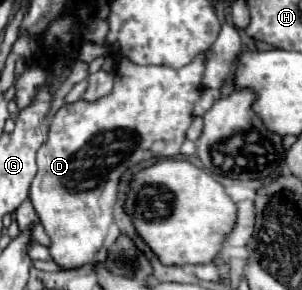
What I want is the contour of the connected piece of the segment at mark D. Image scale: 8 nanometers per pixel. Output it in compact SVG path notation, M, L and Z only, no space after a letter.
M205 50L203 54L199 54L199 58L193 58L187 66L175 70L175 68L159 68L159 66L139 66L139 64L133 64L129 58L121 58L119 64L117 64L117 70L115 70L115 82L113 82L113 88L111 88L111 94L103 96L103 98L97 98L95 102L87 102L87 100L79 100L79 102L73 102L73 104L63 104L57 114L53 116L51 120L51 126L49 126L49 140L39 148L37 152L37 176L33 180L33 186L31 186L31 204L45 228L45 234L49 236L51 244L49 244L49 254L51 254L51 260L63 270L73 270L73 268L79 268L79 266L85 266L85 264L91 264L93 262L93 256L97 254L97 250L101 248L103 240L105 240L105 234L113 222L113 208L115 208L115 202L117 202L117 192L119 192L119 180L123 176L123 172L127 172L129 168L133 168L135 164L143 162L143 160L151 160L151 158L173 158L179 154L181 150L181 144L185 142L185 132L187 128L191 126L193 122L193 106L195 102L201 98L201 92L203 92L203 72L205 72L205 62L207 62L207 56L209 52Z

